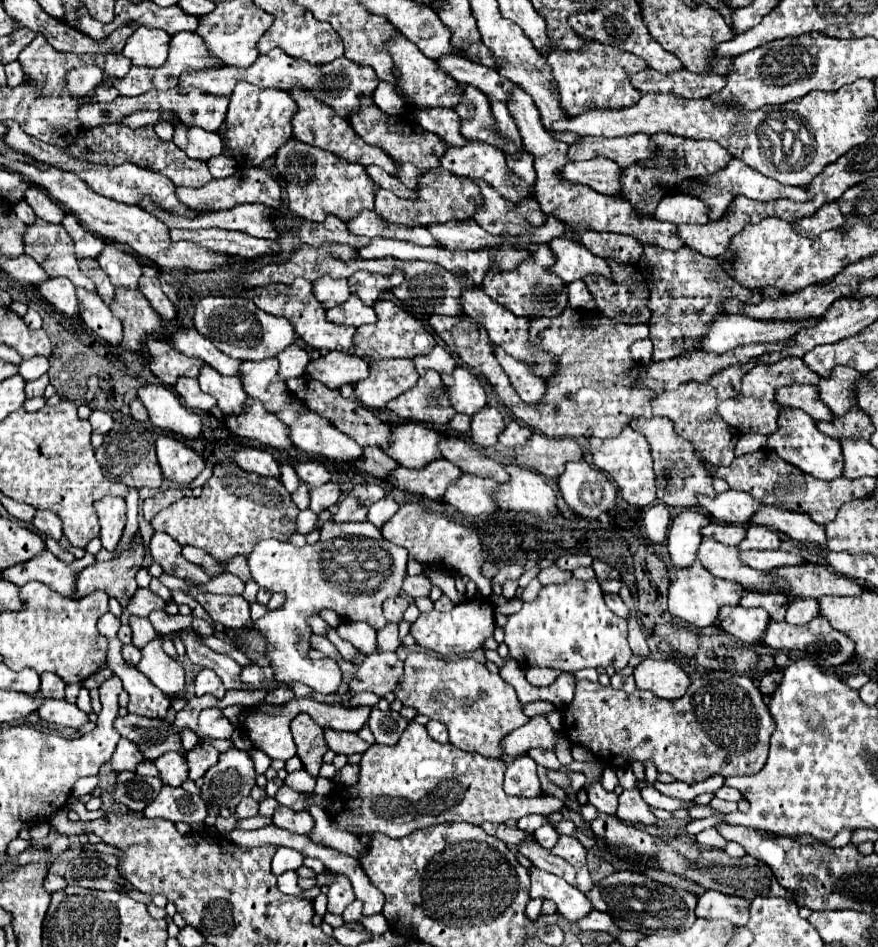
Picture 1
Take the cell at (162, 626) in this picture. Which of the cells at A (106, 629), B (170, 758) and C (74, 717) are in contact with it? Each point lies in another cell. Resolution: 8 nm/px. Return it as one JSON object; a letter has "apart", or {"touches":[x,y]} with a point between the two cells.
{"A":"apart","B":"apart","C":"apart"}

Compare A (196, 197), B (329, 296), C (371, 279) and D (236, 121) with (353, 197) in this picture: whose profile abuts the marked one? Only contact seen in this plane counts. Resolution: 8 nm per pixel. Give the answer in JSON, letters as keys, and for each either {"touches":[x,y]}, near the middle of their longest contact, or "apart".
{"A":{"touches":[276,178]},"B":"apart","C":"apart","D":{"touches":[282,144]}}

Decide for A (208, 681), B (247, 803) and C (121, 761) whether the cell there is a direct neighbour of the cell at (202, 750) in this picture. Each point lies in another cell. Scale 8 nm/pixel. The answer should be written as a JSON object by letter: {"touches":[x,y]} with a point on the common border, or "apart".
{"A":"apart","B":"apart","C":"apart"}

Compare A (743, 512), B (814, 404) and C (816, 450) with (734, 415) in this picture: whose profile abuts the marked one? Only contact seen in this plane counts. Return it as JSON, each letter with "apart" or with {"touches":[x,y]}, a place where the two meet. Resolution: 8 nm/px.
{"A":"apart","B":{"touches":[790,384]},"C":{"touches":[776,421]}}

